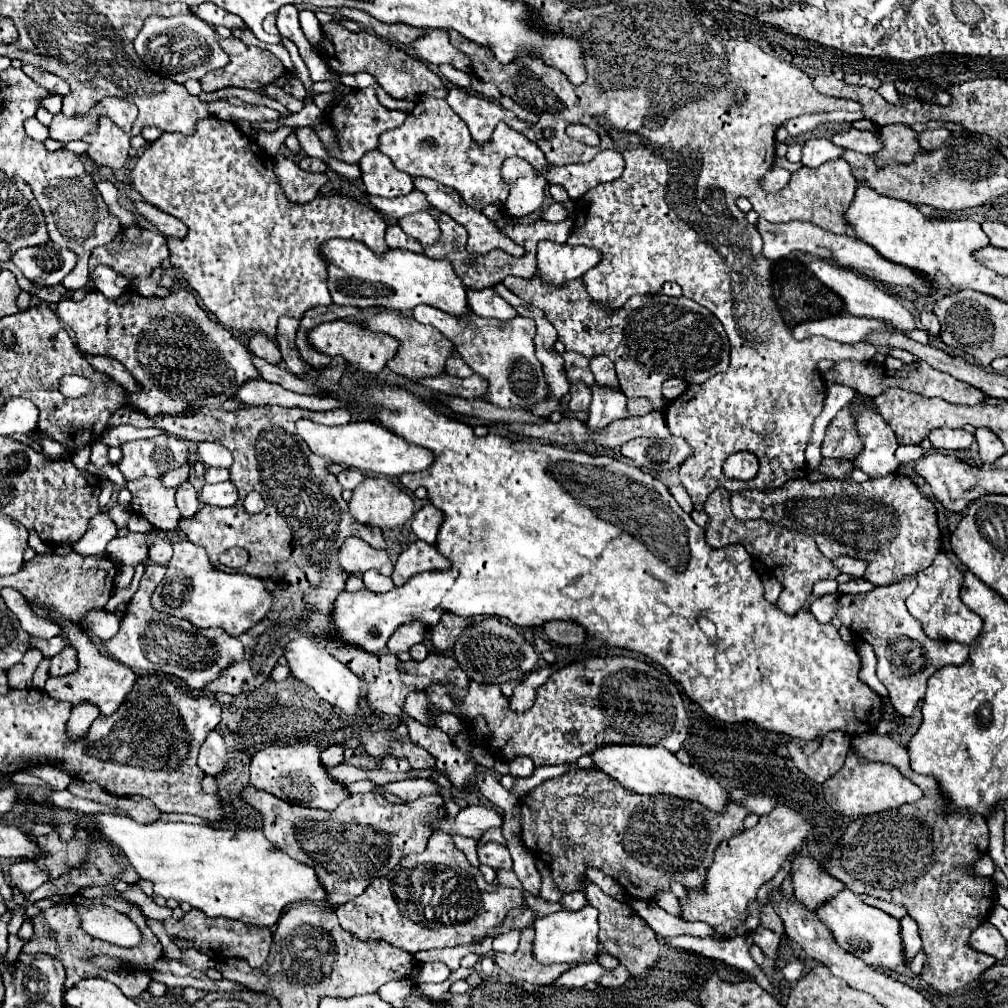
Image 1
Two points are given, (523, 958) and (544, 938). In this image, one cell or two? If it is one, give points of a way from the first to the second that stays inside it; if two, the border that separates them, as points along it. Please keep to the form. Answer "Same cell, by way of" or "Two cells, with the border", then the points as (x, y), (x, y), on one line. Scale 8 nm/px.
Two cells, with the border (534, 929), (532, 951), (535, 960), (544, 965), (566, 964), (569, 966)

